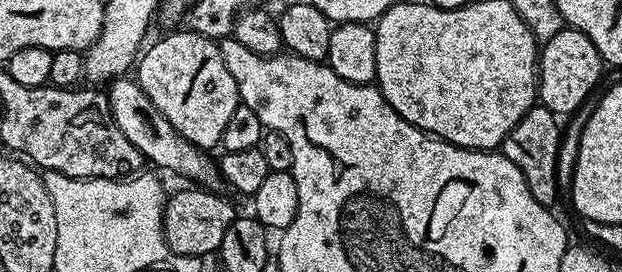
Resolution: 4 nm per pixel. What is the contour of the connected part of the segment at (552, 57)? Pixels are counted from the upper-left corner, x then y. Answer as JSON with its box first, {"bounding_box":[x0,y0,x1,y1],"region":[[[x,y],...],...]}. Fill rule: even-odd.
{"bounding_box":[539,28,601,116],"region":[[[563,28],[559,36],[551,36],[539,50],[539,102],[558,116],[573,114],[585,102],[585,97],[601,78],[601,53],[583,36],[583,32]]]}

